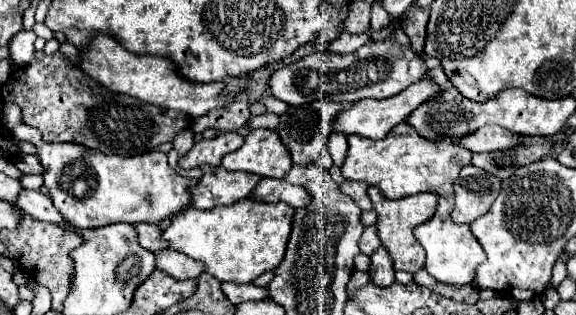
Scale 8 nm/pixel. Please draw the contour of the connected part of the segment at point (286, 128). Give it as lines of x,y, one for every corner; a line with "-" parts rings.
315,101
309,105
301,105
301,107
289,107
287,113
283,113
279,117
279,125
277,125
277,133
283,141
283,145
289,149
291,153
291,161
293,165
311,165
317,163
319,153
325,149
327,139
331,135
331,123
333,117
343,109
341,103
331,103
331,101

